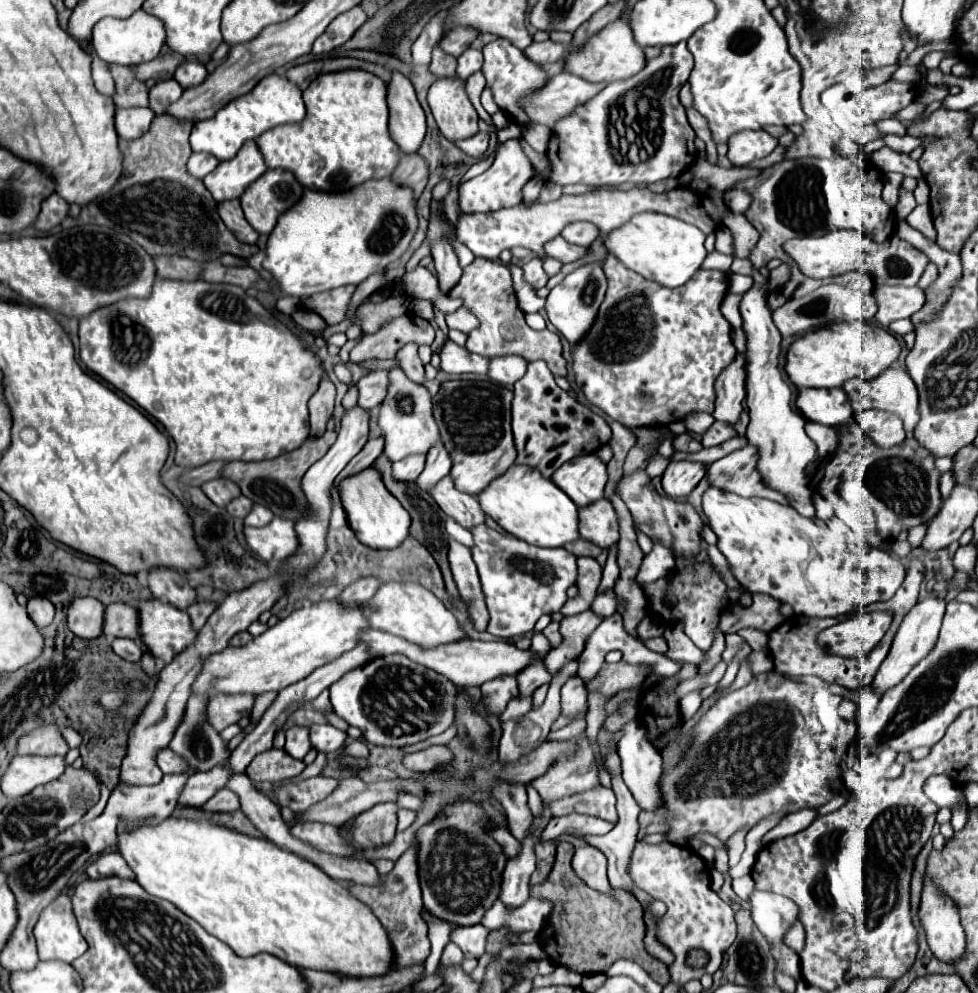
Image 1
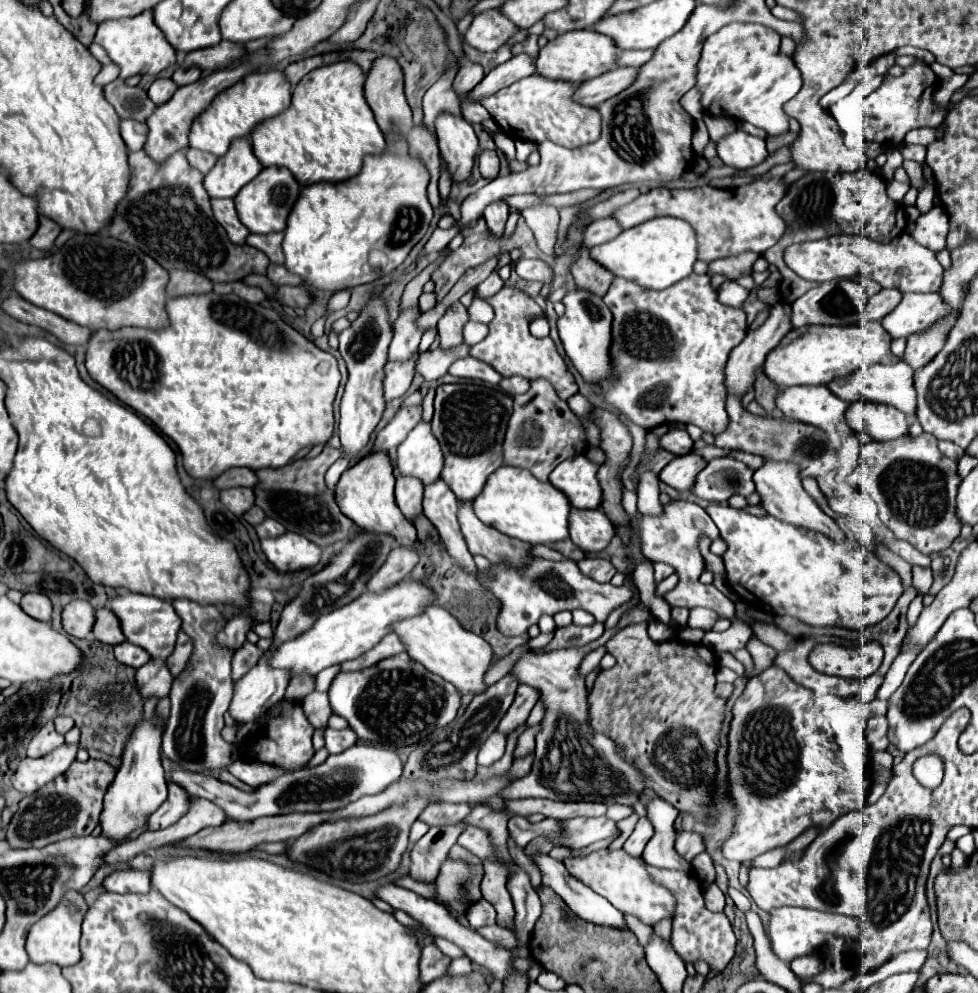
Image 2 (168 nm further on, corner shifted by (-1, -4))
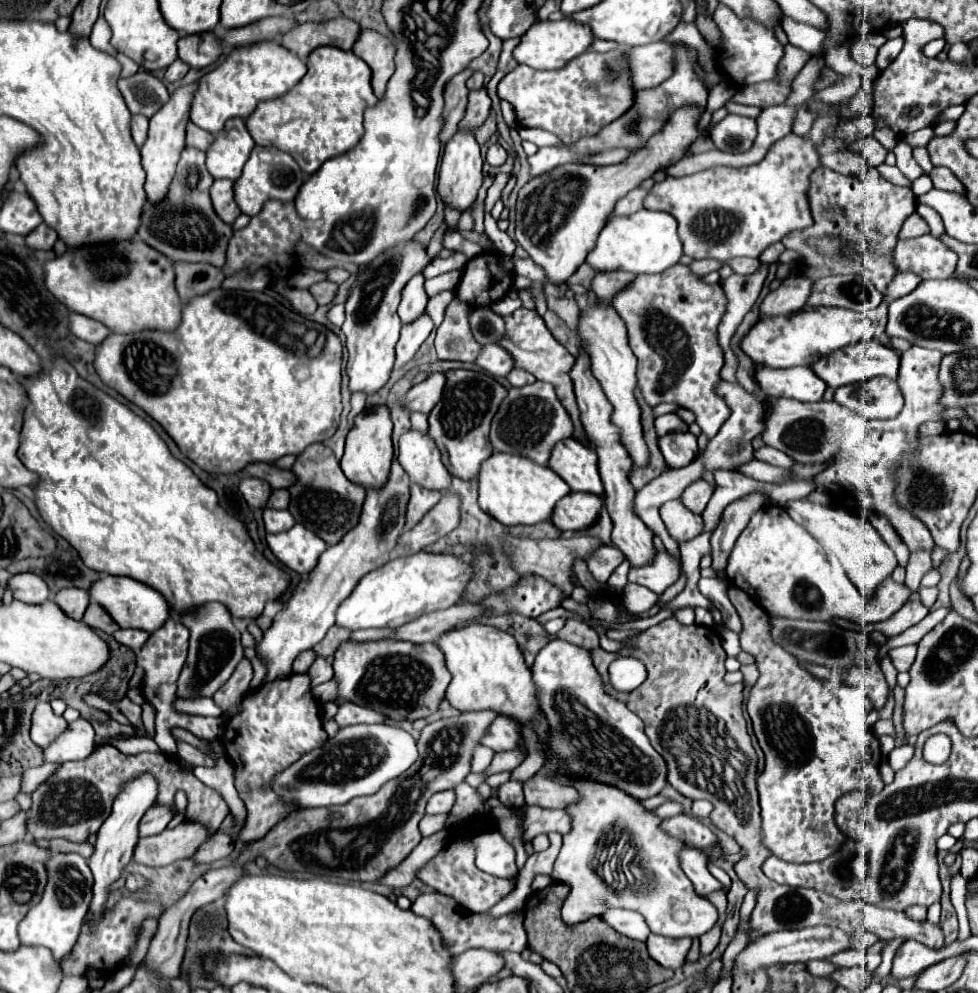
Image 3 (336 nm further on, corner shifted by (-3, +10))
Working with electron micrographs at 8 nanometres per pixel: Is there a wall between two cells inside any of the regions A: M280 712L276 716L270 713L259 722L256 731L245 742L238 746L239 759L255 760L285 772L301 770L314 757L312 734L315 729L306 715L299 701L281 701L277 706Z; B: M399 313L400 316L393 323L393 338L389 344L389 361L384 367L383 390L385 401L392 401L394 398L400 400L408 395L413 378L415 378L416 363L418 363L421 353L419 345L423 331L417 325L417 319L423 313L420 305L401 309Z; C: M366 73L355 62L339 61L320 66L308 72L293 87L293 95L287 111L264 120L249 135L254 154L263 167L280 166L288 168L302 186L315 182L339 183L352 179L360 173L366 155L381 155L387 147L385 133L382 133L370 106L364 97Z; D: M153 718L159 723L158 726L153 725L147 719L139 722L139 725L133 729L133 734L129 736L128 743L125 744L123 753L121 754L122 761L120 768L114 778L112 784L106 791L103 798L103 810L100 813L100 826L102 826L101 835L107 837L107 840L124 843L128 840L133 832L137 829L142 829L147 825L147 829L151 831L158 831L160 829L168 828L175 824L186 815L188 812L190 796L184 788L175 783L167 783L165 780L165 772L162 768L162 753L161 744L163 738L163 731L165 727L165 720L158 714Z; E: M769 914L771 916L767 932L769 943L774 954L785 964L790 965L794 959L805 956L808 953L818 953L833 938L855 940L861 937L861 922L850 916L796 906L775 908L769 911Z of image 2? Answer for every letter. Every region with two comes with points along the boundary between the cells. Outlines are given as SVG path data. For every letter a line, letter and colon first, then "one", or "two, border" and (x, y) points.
A: one
B: two, border (418, 349), (406, 359), (389, 361)
C: one
D: two, border (169, 784), (164, 801), (147, 818), (147, 824)
E: one

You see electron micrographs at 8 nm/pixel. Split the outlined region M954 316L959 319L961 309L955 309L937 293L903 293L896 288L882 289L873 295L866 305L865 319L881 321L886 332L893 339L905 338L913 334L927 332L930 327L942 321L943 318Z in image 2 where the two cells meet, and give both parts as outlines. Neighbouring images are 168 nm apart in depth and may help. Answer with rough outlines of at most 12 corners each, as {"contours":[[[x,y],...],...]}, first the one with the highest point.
{"contours":[[[896,288],[882,289],[866,305],[865,319],[882,321],[902,300]],[[903,293],[882,319],[893,339],[927,332],[959,319],[937,293]]]}

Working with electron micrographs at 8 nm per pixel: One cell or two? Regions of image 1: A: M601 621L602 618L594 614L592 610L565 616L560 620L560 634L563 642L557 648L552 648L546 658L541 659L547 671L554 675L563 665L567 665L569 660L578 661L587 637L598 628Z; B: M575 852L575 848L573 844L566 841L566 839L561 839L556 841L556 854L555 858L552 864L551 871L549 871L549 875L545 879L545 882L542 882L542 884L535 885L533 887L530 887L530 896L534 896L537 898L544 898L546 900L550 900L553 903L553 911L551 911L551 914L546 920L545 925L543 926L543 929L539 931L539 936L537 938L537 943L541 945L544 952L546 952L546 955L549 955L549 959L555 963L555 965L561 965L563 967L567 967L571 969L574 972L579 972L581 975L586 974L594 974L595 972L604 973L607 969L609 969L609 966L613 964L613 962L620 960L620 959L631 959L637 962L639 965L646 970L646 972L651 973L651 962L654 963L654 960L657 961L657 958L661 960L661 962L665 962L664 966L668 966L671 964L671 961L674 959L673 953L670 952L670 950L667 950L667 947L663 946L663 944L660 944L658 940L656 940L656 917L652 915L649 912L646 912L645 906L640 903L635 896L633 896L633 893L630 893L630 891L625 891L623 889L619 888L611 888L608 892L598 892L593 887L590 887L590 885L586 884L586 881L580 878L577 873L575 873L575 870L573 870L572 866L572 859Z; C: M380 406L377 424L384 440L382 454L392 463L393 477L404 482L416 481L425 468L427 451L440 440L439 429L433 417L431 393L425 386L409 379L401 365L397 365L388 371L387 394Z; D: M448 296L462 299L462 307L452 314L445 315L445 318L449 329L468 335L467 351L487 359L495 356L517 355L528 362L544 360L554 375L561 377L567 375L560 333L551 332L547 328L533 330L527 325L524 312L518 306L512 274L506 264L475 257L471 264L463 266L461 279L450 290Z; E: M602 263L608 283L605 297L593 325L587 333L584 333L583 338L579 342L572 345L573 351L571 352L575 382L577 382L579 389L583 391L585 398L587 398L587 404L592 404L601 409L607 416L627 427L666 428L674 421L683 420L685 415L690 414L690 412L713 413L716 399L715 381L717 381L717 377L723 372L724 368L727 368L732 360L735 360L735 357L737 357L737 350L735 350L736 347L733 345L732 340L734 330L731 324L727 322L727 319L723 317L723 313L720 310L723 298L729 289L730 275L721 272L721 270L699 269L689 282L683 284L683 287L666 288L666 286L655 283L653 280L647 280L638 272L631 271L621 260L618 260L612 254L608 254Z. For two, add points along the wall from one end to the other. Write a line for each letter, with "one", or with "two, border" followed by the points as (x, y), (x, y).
A: one
B: two, border (645, 911), (643, 913), (645, 925), (643, 944), (653, 960)
C: two, border (425, 455), (421, 453), (409, 454), (391, 462)
D: two, border (462, 307), (465, 306), (477, 320), (477, 325), (467, 334)
E: one

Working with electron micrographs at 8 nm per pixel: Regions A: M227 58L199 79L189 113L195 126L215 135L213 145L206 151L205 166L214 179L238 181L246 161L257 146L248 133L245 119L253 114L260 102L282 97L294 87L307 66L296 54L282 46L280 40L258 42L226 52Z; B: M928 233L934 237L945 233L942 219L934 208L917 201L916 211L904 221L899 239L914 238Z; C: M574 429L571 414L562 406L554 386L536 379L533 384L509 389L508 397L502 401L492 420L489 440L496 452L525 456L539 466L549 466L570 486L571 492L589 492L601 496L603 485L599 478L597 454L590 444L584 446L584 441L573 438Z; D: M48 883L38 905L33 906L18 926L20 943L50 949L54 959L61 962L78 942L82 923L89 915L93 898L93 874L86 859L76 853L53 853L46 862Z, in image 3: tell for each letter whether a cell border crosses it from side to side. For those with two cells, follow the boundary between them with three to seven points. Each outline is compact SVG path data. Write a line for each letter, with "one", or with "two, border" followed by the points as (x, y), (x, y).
A: two, border (244, 119), (242, 117), (231, 117), (215, 135)
B: two, border (917, 211), (926, 222), (929, 232)
C: two, border (572, 437), (562, 439), (551, 450), (547, 464)
D: one

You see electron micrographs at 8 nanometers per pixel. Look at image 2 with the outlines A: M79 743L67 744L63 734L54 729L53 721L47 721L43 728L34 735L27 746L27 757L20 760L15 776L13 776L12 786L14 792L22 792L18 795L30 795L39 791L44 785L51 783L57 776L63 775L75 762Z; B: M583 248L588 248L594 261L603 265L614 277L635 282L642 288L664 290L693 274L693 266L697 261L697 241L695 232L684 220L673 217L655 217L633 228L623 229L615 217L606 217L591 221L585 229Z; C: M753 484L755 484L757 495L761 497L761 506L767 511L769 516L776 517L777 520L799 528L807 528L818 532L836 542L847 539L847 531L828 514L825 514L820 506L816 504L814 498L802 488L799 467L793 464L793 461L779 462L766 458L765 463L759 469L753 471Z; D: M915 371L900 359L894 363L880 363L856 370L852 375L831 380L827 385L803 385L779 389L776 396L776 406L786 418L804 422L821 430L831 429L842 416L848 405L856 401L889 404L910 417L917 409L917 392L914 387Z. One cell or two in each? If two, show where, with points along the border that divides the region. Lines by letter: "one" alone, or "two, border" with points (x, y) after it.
A: two, border (64, 740), (44, 755), (27, 757)
B: two, border (623, 229), (608, 241), (593, 245), (589, 249)
C: one
D: two, border (827, 385), (830, 390), (848, 404)

